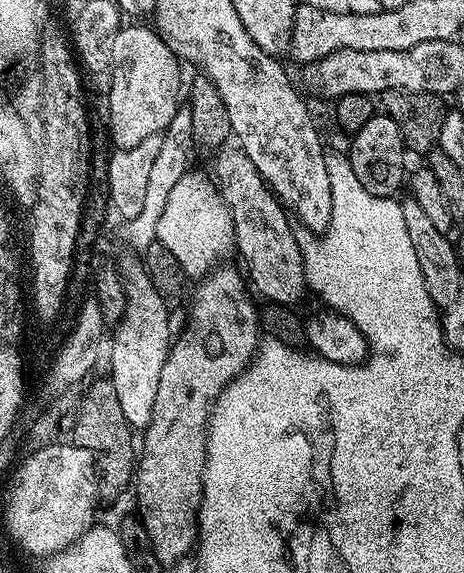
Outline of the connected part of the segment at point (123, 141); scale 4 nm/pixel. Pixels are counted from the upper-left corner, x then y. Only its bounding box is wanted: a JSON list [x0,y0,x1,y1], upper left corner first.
[109,23,182,149]

